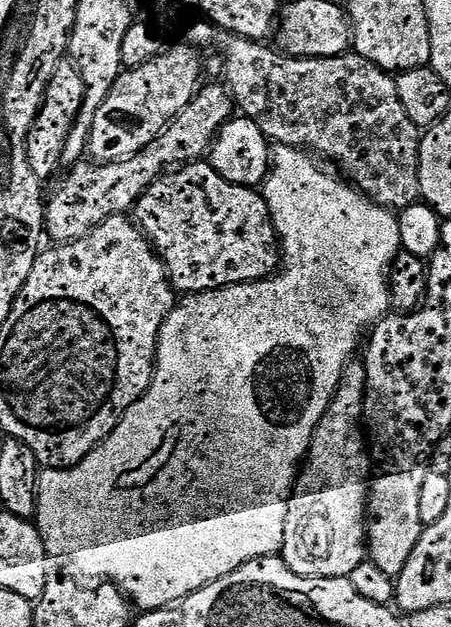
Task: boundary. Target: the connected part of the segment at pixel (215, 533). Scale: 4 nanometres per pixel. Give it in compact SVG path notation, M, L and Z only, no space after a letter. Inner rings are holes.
M280 145L275 148L274 162L262 184L264 200L268 203L276 231L280 234L282 273L277 273L270 279L259 279L257 283L236 283L233 287L223 287L220 291L192 293L187 296L185 303L184 300L177 302L160 330L160 340L156 346L156 376L152 378L148 392L134 405L130 405L128 412L120 418L120 424L81 463L67 469L44 469L40 472L34 522L49 556L53 560L65 559L66 562L73 563L82 574L92 578L89 580L115 583L137 608L144 611L167 609L190 593L202 589L207 583L219 583L222 577L237 574L257 561L267 560L272 557L268 555L275 551L277 554L283 548L288 504L292 501L292 492L308 447L312 444L316 426L322 421L338 389L340 374L355 356L352 354L355 353L356 346L359 343L361 346L366 332L389 314L392 302L389 272L402 250L399 218L389 208L379 207L343 178L335 179L320 171L319 165L321 166L309 152L298 147ZM238 321L242 323L240 329L244 329L244 335L248 335L250 331L250 339L236 339L232 331L238 329Z

